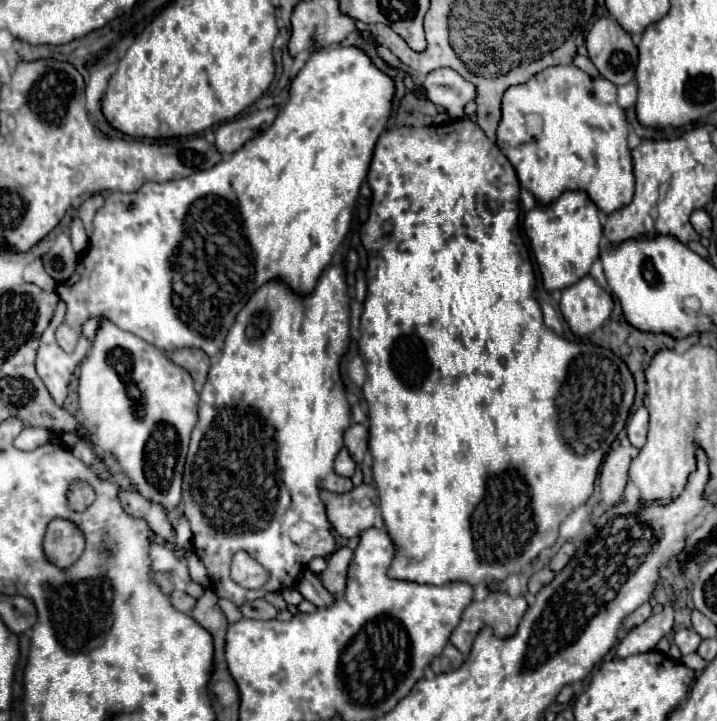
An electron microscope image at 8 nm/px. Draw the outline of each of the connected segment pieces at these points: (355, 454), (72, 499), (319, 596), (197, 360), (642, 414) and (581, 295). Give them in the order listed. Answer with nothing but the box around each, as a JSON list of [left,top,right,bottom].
[[345,423,367,463],[67,483,95,511],[295,569,333,607],[165,349,211,383],[626,407,649,449],[559,277,613,339]]

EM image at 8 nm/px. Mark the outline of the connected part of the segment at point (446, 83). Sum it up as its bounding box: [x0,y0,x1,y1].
[421,69,475,119]

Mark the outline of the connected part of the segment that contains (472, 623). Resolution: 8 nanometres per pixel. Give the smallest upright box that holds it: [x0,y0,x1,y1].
[451,593,527,655]

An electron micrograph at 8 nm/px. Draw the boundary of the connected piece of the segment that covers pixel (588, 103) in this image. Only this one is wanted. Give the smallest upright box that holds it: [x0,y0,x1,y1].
[497,65,633,215]

